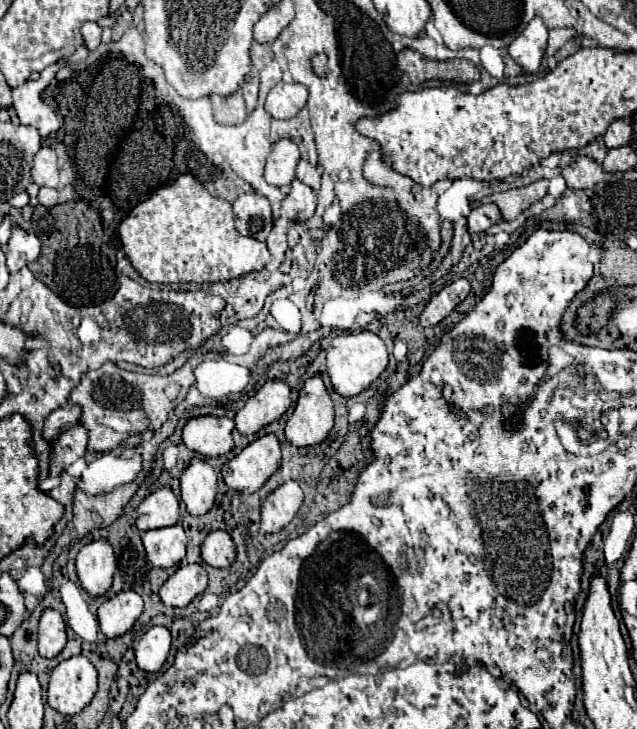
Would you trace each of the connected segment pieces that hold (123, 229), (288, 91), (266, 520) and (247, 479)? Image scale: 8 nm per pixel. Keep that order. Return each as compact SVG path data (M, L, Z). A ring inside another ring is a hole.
M190 172L136 204L118 226L118 236L132 268L154 284L232 280L262 270L270 262L264 242L238 234L232 204L210 194Z
M276 84L268 98L266 98L266 112L272 118L278 120L286 120L286 118L294 118L308 100L308 90L302 84Z
M288 480L276 490L272 490L264 504L262 504L262 520L260 528L264 532L278 532L282 530L298 512L302 506L302 488L298 482Z
M266 434L250 442L240 454L222 466L228 488L242 494L256 492L280 468L280 442L274 434Z

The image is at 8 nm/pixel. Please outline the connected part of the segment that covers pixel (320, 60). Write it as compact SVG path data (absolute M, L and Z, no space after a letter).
M316 54L312 60L312 70L318 74L318 76L326 76L328 74L328 56L326 54Z

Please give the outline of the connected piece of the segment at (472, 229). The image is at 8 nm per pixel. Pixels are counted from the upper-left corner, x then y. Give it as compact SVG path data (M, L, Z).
M482 204L470 212L470 216L466 218L466 228L470 234L478 234L494 226L498 220L500 220L498 208L494 204Z

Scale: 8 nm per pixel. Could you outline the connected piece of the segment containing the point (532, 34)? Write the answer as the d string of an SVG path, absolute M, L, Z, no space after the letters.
M534 16L528 26L508 46L508 54L522 66L524 72L536 72L546 52L548 30L540 16Z

